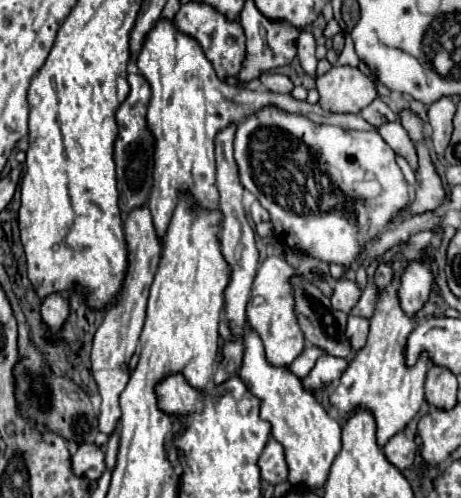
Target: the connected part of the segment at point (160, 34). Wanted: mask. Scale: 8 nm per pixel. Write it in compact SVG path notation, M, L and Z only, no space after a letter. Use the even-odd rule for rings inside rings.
M161 17L155 27L147 33L143 47L137 55L137 67L139 73L149 81L151 85L151 103L149 103L149 111L147 111L147 127L155 137L155 149L153 149L153 189L149 195L149 209L153 215L153 223L155 229L159 233L159 237L165 235L165 229L169 225L169 219L173 215L173 209L177 205L179 193L183 189L187 189L201 207L217 207L217 187L215 187L215 135L219 131L223 131L225 127L229 127L231 123L239 123L243 117L247 117L249 113L255 113L257 109L261 109L263 105L277 105L279 109L287 111L287 113L299 113L309 117L311 121L317 123L329 123L329 125L339 125L345 129L373 129L361 115L353 115L353 113L331 113L325 111L319 103L311 105L307 101L297 101L291 95L279 95L279 93L269 93L269 91L247 91L243 87L231 87L227 83L223 83L209 59L205 57L205 53L201 51L199 43L187 35L181 33L175 23L171 19Z

